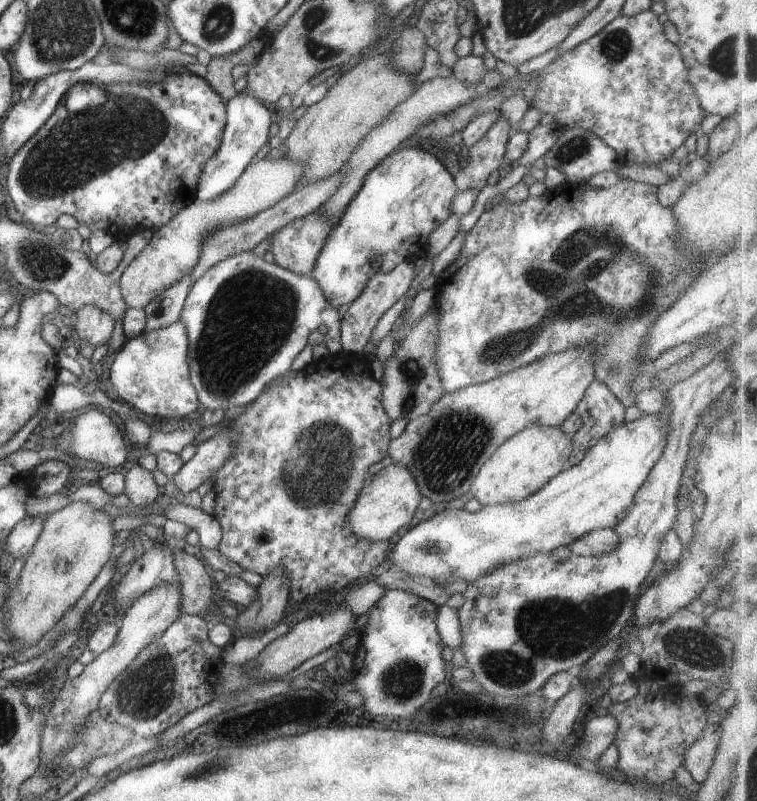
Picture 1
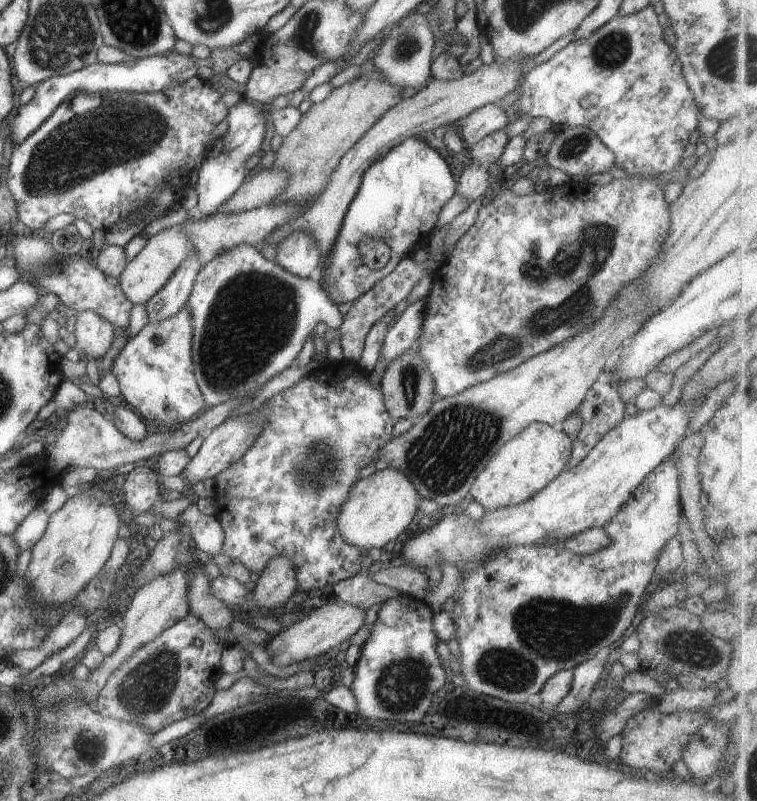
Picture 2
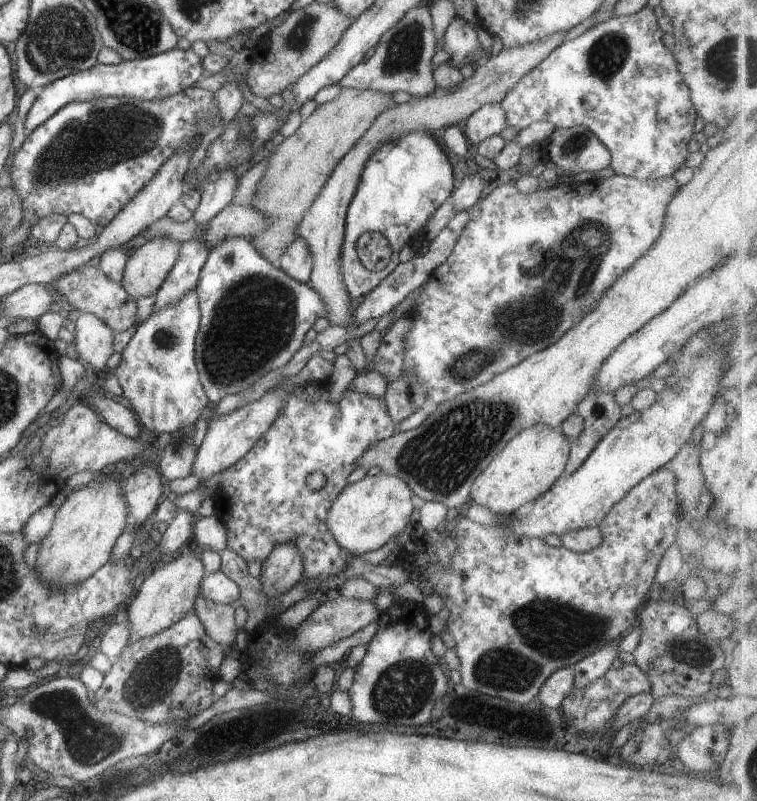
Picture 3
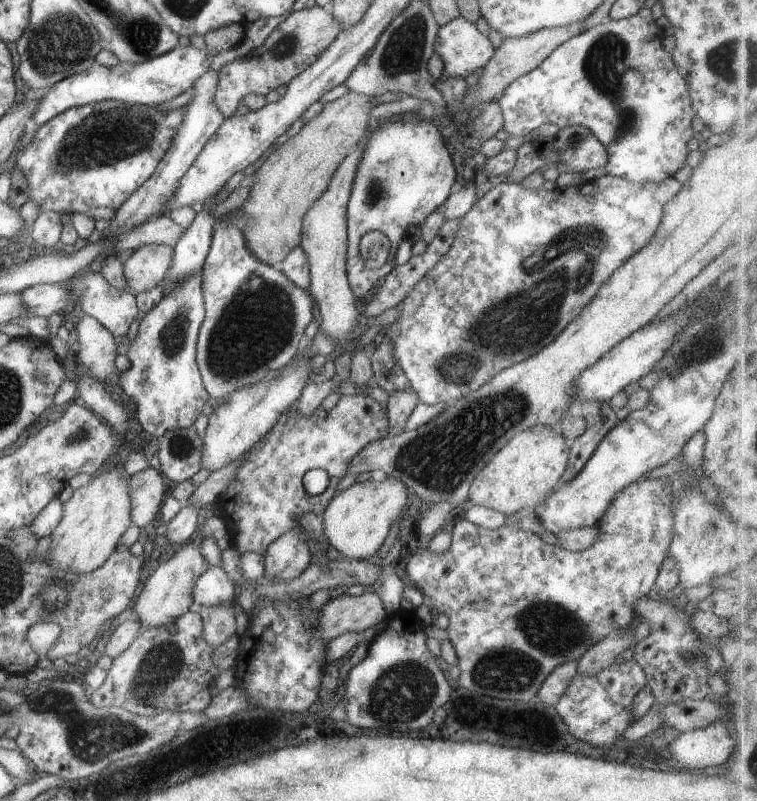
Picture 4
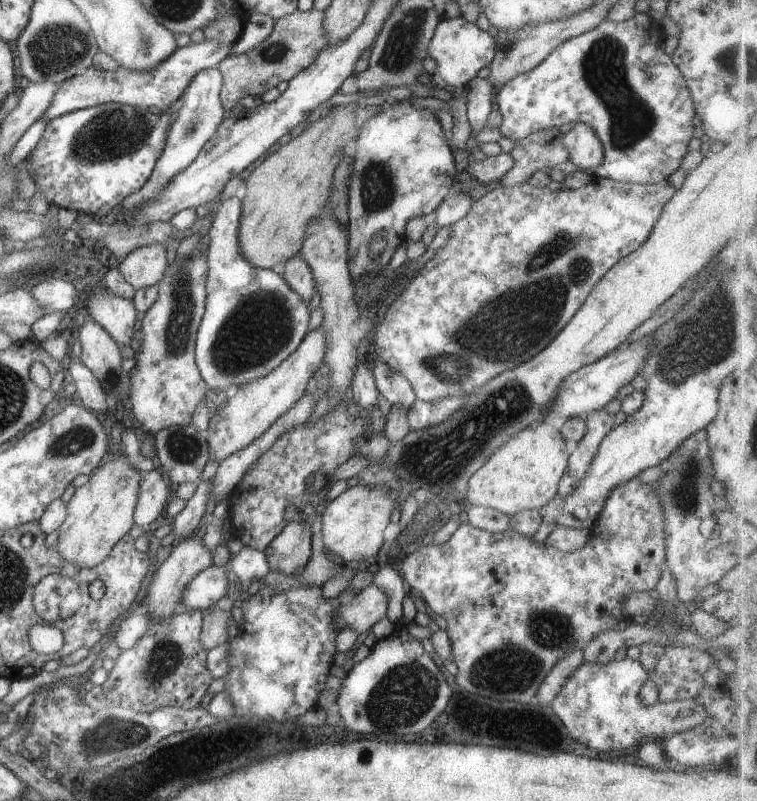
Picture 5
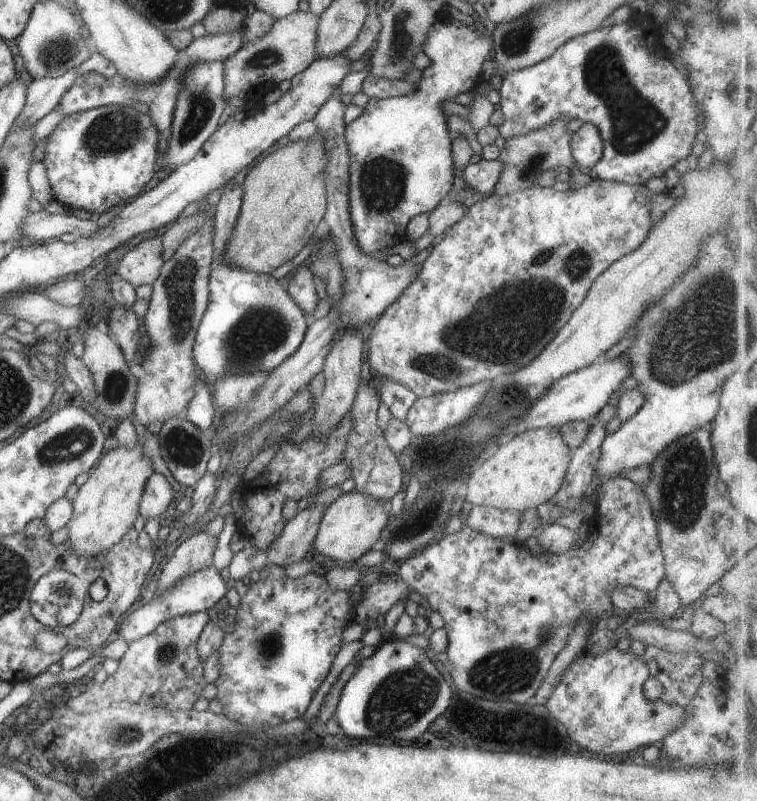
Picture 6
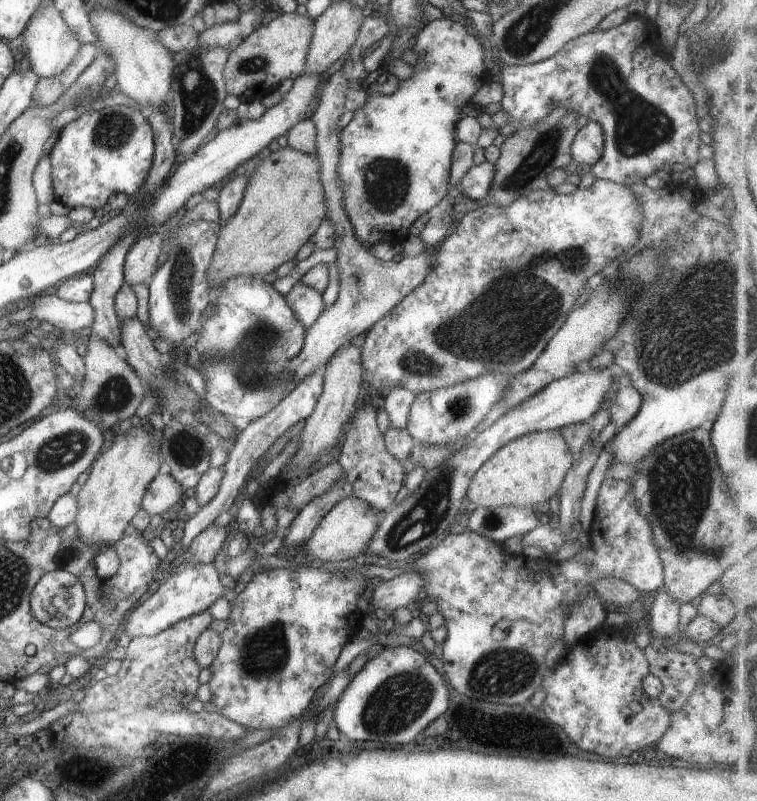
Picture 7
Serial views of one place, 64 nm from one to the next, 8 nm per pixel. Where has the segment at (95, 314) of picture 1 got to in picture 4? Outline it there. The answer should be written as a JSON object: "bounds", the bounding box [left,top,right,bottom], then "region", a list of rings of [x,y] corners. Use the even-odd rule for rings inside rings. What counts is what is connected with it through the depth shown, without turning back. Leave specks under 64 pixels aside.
{"bounds":[76,315,119,391],"region":[[[82,315],[76,324],[76,336],[80,351],[76,354],[78,364],[91,370],[107,389],[119,391],[119,374],[114,365],[116,342],[113,334],[95,318]]]}

